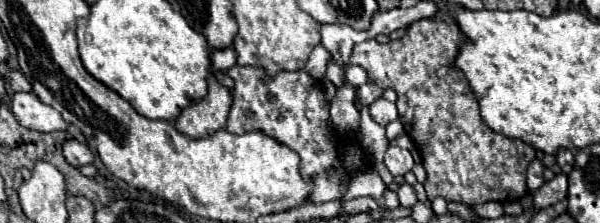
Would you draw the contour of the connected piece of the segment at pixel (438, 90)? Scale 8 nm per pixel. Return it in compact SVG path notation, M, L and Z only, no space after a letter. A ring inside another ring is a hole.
M423 18L409 26L409 32L387 44L377 44L375 40L365 40L353 46L351 64L365 68L371 82L381 88L391 88L397 92L397 108L399 120L403 122L407 134L415 142L421 152L423 166L427 170L425 190L429 200L441 196L447 202L467 202L467 204L485 204L489 200L495 202L517 202L527 194L527 168L535 160L535 150L523 140L507 138L503 134L493 132L479 114L477 98L473 96L463 74L451 66L453 56L457 54L457 44L461 44L463 36L457 32L457 24Z

